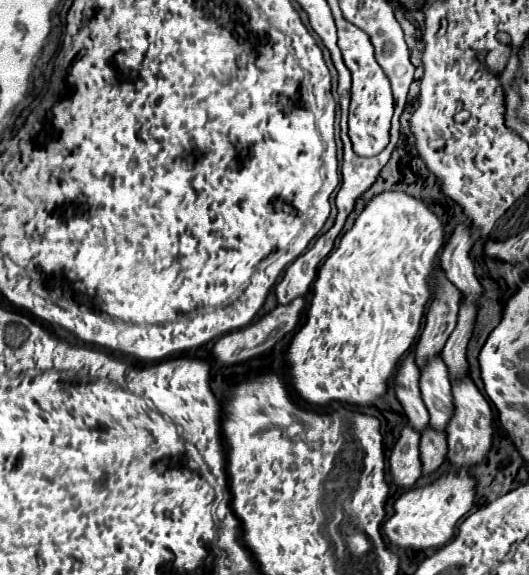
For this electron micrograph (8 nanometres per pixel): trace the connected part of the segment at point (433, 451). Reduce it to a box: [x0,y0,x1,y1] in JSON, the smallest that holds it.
[420,427,448,475]

